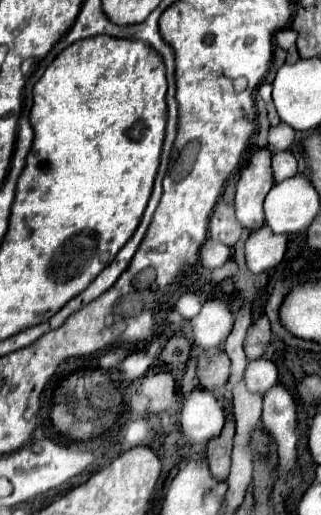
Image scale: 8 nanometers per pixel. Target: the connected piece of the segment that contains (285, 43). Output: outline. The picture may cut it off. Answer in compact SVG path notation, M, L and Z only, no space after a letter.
M285 27L285 29L281 29L281 31L275 33L275 43L281 49L289 49L295 41L297 41L297 31L291 29L291 27Z

